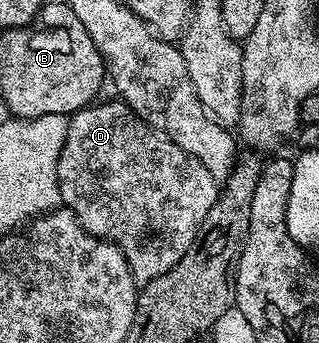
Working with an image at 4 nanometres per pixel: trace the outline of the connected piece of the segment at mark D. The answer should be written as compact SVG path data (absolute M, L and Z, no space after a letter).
M124 102L94 103L82 108L69 120L65 145L57 163L57 183L61 185L60 203L70 208L85 229L101 240L110 240L127 258L138 285L144 286L187 254L194 238L219 195L219 184L207 174L207 166L187 150L175 146L171 138L143 123Z

